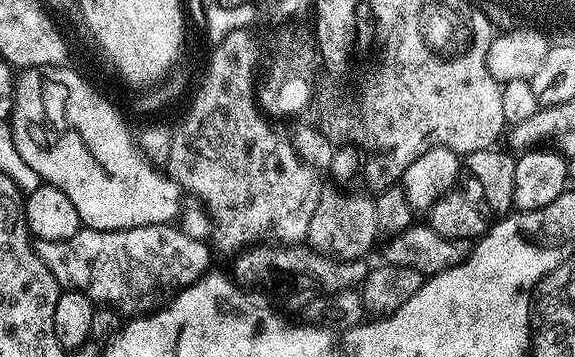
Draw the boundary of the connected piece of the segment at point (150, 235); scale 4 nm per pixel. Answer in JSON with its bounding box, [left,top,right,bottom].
[33,224,212,316]

